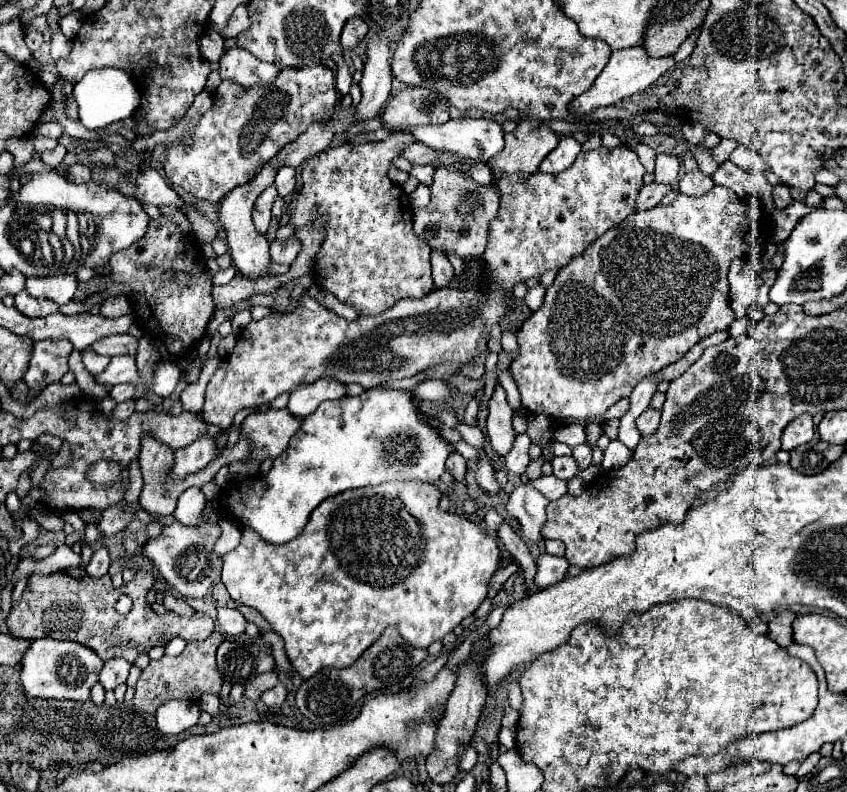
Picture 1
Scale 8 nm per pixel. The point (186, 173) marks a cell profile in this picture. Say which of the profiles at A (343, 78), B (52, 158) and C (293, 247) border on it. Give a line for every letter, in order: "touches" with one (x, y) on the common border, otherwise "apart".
A: touches (335, 84)
B: apart
C: apart

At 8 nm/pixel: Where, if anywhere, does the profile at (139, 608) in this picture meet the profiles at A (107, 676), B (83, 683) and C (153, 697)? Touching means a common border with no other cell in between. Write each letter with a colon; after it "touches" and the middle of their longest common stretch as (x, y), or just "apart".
A: touches (119, 657)
B: touches (72, 641)
C: touches (204, 638)

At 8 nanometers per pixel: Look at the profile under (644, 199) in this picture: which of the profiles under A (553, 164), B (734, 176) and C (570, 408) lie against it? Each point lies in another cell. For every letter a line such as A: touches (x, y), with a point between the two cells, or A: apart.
A: apart
B: apart
C: touches (648, 209)

